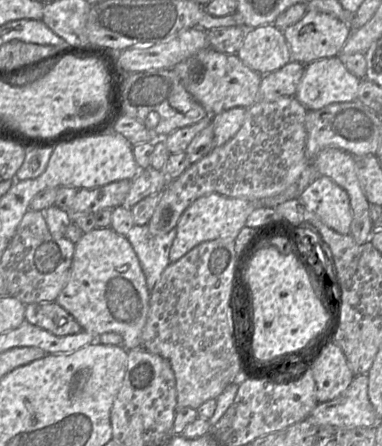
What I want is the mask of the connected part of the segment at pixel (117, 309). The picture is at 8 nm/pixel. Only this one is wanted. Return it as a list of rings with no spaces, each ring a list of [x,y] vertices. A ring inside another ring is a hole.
[[[105,227],[84,233],[75,244],[70,276],[56,302],[74,317],[82,331],[95,337],[117,333],[122,336],[122,346],[129,351],[142,346],[150,294],[139,259],[127,237]]]

